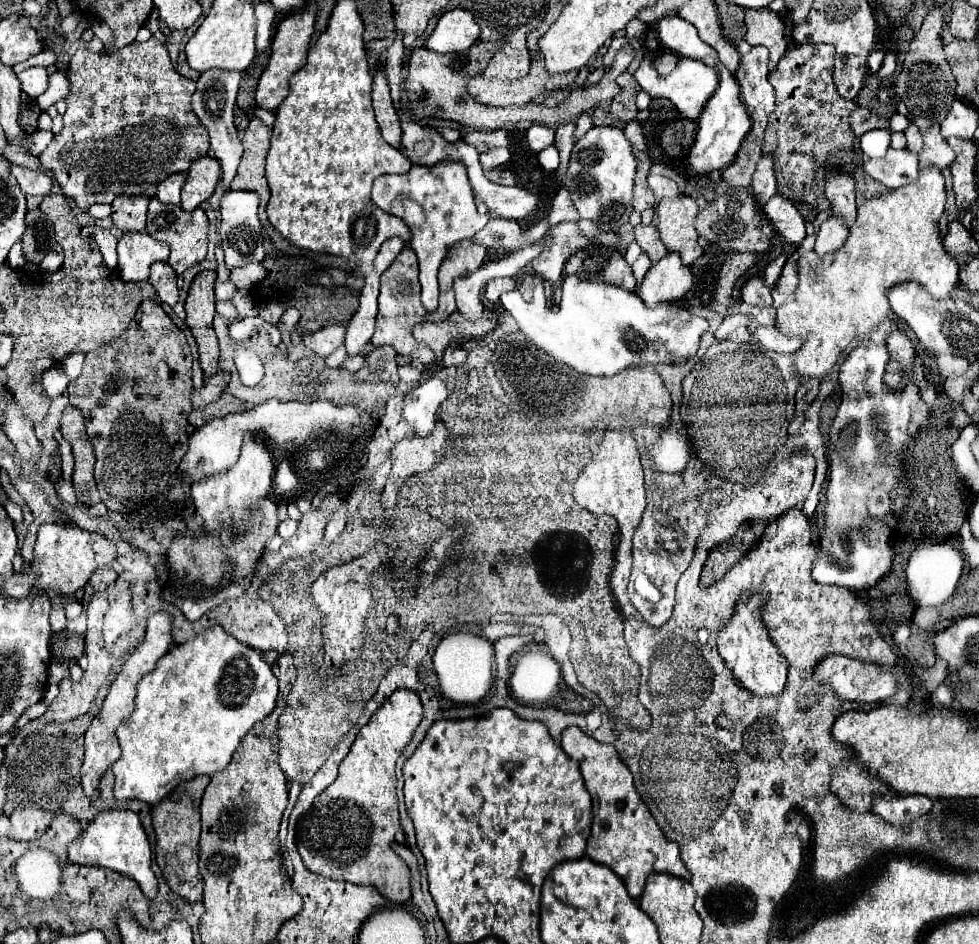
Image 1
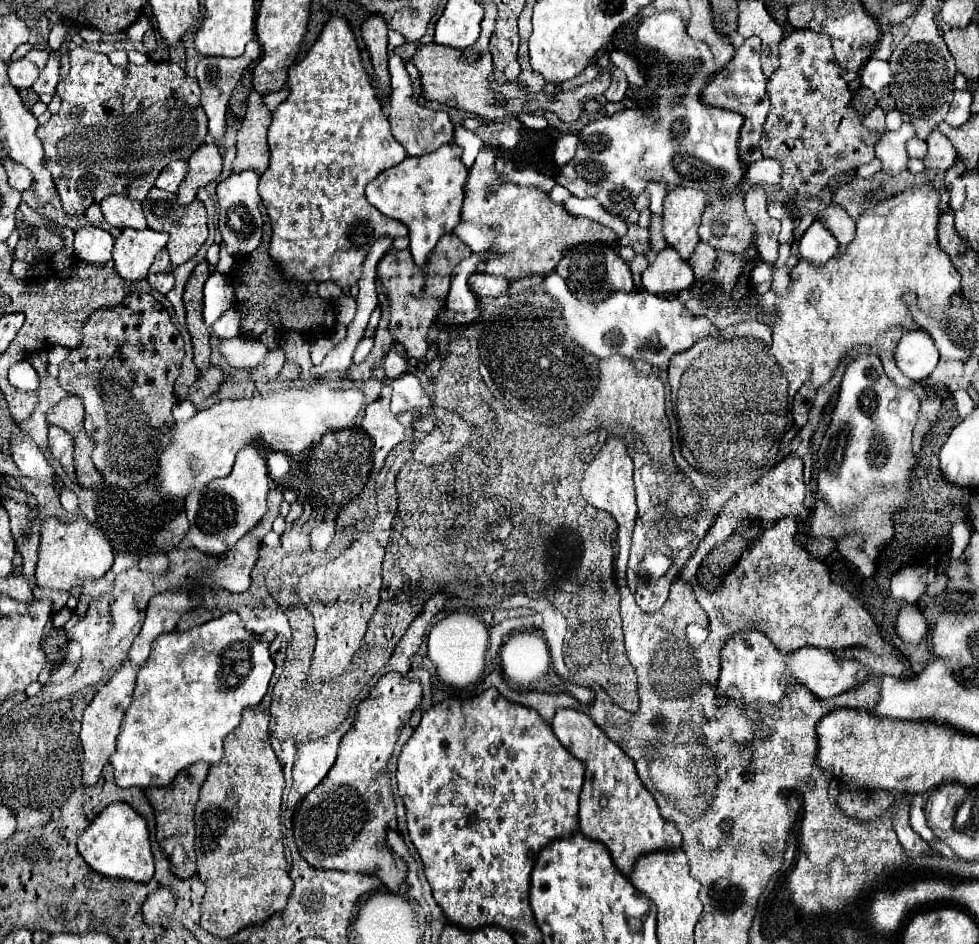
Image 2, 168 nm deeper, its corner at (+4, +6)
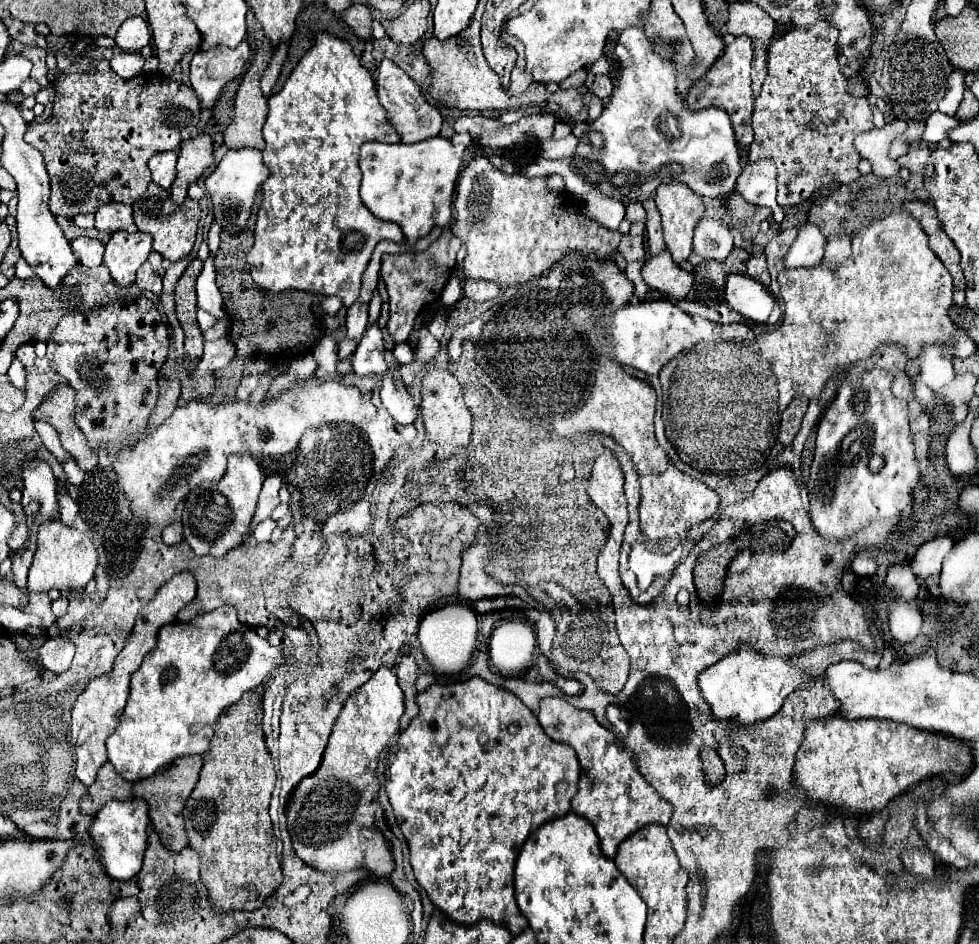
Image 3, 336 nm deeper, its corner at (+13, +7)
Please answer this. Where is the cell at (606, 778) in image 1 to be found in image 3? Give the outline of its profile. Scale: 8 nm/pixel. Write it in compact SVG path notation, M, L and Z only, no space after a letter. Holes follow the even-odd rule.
M547 697L541 701L537 719L553 741L567 743L579 757L581 779L579 791L571 799L571 811L585 817L595 827L605 857L613 859L617 847L639 829L651 823L669 825L673 807L643 779L641 773L637 773L633 753L623 749L615 735L597 723L591 711L581 711L563 699Z

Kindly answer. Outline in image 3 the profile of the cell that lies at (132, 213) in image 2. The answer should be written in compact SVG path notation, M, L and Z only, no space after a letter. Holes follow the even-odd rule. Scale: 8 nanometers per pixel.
M109 201L109 203L105 203L105 205L101 205L97 209L97 213L95 213L95 227L99 231L105 231L105 233L115 233L119 229L129 231L129 233L137 231L137 225L133 221L131 205L115 203L115 201Z

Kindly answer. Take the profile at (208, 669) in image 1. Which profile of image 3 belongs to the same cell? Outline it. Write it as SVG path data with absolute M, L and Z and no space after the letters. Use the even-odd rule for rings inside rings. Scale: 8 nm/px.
M223 605L211 613L205 613L205 615L199 615L195 617L191 623L169 623L165 627L159 629L157 633L157 647L153 651L149 651L141 663L141 667L133 673L131 677L131 691L129 691L129 699L127 699L127 705L125 705L125 711L117 723L117 729L107 737L107 757L109 757L109 763L115 767L115 771L125 777L127 781L139 781L139 779L145 779L145 777L151 777L153 773L157 773L161 767L173 763L177 757L185 757L185 755L205 755L209 749L211 749L211 737L213 737L213 727L219 719L219 715L231 707L235 701L241 699L243 693L247 691L253 691L255 687L261 685L261 681L265 677L269 677L269 673L279 665L279 659L285 657L277 647L269 645L267 639L259 637L253 629L249 629L247 625L243 625L239 619L237 619L237 611L235 607L231 605Z

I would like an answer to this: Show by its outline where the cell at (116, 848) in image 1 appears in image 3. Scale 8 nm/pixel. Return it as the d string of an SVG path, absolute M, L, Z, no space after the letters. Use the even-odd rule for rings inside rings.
M143 799L109 801L95 815L89 835L93 839L97 859L101 861L101 865L109 877L127 881L141 871L143 855L145 855L145 847L147 847L147 823L149 823L147 803Z

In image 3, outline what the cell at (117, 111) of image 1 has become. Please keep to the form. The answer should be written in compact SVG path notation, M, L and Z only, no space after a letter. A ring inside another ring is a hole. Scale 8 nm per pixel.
M77 57L71 61L71 67L67 71L59 71L57 79L55 79L55 103L53 103L53 113L47 121L43 123L31 123L27 127L27 133L25 133L25 141L29 145L33 145L37 151L43 153L43 159L45 159L45 165L47 165L47 173L51 177L51 199L49 199L49 209L53 215L57 217L69 217L73 219L75 215L79 213L95 213L99 203L107 203L107 201L119 201L119 203L129 203L133 205L145 191L147 191L147 185L151 183L151 173L149 173L149 157L153 157L153 153L159 153L159 151L177 151L179 145L187 139L191 139L197 131L197 125L199 125L199 117L201 117L201 107L199 107L199 99L195 95L195 91L191 87L187 87L185 83L179 83L179 81L173 81L169 77L165 77L163 73L141 73L137 77L131 77L131 79L121 79L105 59L91 59L91 57Z

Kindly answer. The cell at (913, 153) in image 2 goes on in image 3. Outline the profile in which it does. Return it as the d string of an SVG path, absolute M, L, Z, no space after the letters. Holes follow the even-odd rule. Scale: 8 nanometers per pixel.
M919 143L919 147L917 147L917 149L909 151L909 153L907 153L907 155L903 155L903 157L899 157L899 165L907 167L911 173L923 173L925 163L927 163L927 159L929 159L929 155L931 155L929 147L927 147L927 145L923 145L923 143Z

